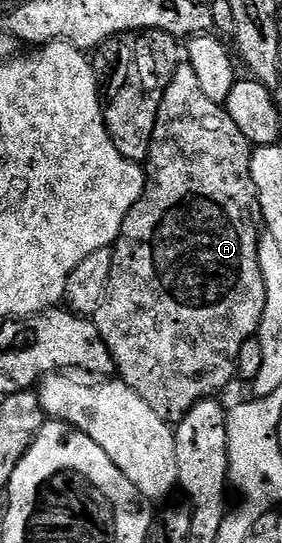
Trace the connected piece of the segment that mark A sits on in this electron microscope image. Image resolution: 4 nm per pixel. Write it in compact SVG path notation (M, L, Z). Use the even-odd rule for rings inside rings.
M181 63L174 71L158 107L158 119L146 162L144 194L136 200L122 223L120 235L112 249L112 270L108 275L108 286L94 315L96 326L110 351L119 380L130 386L146 403L150 403L150 411L154 411L163 421L169 423L179 422L196 402L216 395L220 385L226 384L232 376L237 376L240 352L246 339L257 336L260 331L266 307L266 283L262 279L262 267L258 263L262 214L260 196L252 178L252 150L253 146L246 139L246 135L242 135L234 119L230 119L227 108L221 102L206 99L206 95L202 95L202 86L198 83L198 75L194 75L194 67Z

